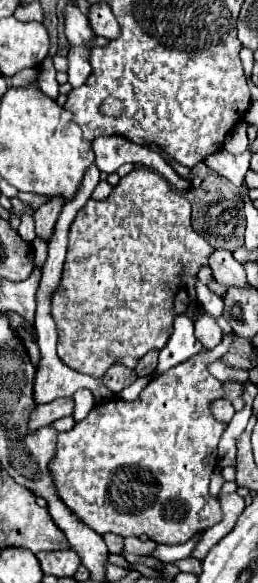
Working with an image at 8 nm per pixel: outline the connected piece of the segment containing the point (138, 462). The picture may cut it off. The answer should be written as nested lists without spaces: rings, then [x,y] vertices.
[[[233,332],[224,334],[223,340],[211,351],[195,354],[195,356],[191,356],[189,360],[185,360],[185,362],[181,362],[181,364],[177,364],[177,366],[173,366],[173,368],[169,368],[169,370],[163,372],[159,378],[151,380],[151,382],[143,388],[143,392],[139,394],[137,400],[125,402],[125,400],[117,400],[117,398],[115,398],[115,400],[105,402],[105,404],[97,404],[97,406],[87,414],[87,418],[81,420],[79,424],[75,424],[69,432],[59,432],[59,436],[57,436],[57,454],[55,454],[55,458],[53,458],[53,462],[51,462],[51,474],[53,474],[53,478],[55,478],[55,486],[57,486],[57,490],[59,490],[61,500],[63,500],[87,526],[91,526],[97,534],[101,534],[101,536],[103,536],[103,534],[117,534],[117,536],[141,536],[141,534],[145,534],[149,540],[153,540],[153,542],[157,542],[157,544],[185,544],[185,542],[191,540],[197,532],[201,532],[201,530],[205,530],[205,528],[209,528],[209,526],[221,522],[223,512],[221,512],[221,508],[219,508],[219,500],[209,494],[209,476],[213,474],[213,470],[215,470],[215,466],[217,466],[217,458],[219,458],[219,456],[217,456],[217,442],[219,442],[219,438],[221,438],[221,434],[223,434],[223,430],[225,430],[227,424],[221,424],[221,422],[211,414],[211,408],[209,408],[209,406],[211,406],[213,400],[217,400],[217,398],[223,396],[223,384],[209,374],[207,364],[209,364],[209,362],[215,362],[215,360],[224,356],[228,352],[234,337],[235,334]]]

